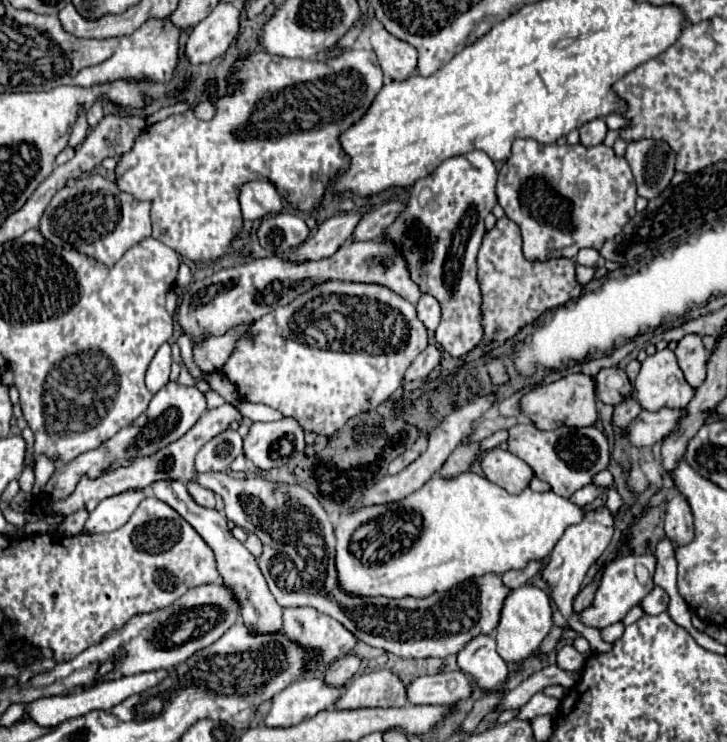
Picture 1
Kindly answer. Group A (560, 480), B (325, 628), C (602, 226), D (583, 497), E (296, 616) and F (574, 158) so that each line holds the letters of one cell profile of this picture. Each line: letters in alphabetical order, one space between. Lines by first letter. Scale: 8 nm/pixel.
A
B E
C F
D

